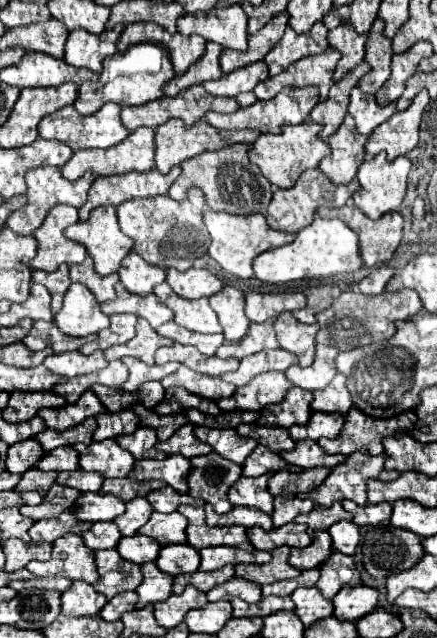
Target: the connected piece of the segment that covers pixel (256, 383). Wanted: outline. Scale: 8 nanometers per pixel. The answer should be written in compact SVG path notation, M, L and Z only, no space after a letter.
M269 371L239 387L231 397L219 399L217 405L221 411L263 411L267 405L279 403L291 387L293 383L283 373Z

